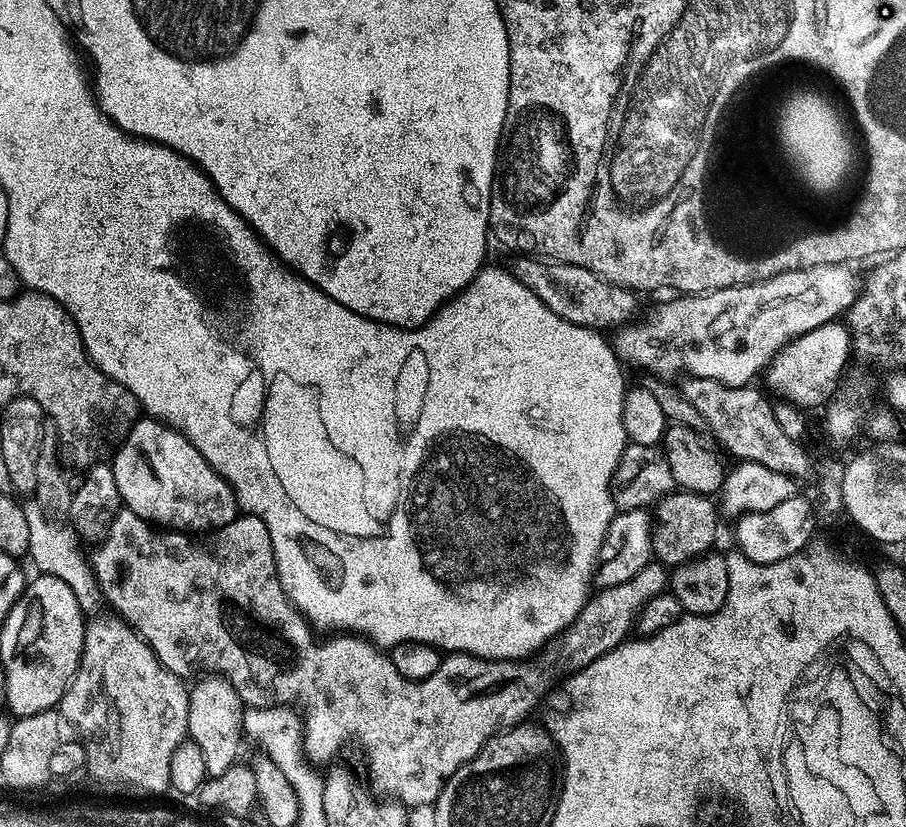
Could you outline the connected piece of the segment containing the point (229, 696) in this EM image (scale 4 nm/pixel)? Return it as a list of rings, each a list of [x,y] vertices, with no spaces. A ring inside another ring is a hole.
[[[204,674],[195,681],[196,685],[191,685],[190,691],[188,693],[188,736],[195,741],[196,745],[200,750],[202,750],[202,759],[206,761],[206,770],[209,776],[221,776],[226,774],[226,770],[230,770],[230,766],[237,763],[238,757],[236,756],[240,752],[240,740],[242,741],[242,733],[244,731],[244,709],[246,707],[244,700],[238,694],[238,690],[234,690],[234,686],[225,676],[222,674]]]

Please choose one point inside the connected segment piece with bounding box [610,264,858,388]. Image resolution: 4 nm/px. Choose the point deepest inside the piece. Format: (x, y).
(730, 335)

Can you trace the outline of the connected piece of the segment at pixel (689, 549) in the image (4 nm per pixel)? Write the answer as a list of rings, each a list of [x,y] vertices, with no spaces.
[[[673,490],[661,497],[655,505],[652,522],[653,557],[665,566],[675,566],[705,555],[716,540],[716,516],[717,505],[697,492]]]

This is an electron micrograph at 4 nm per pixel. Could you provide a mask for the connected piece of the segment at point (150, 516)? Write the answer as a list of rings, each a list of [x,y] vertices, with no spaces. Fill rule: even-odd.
[[[138,419],[111,457],[110,465],[114,482],[118,482],[121,505],[138,514],[138,518],[148,521],[149,525],[189,534],[208,534],[224,528],[238,515],[236,495],[228,481],[214,471],[206,458],[202,458],[200,451],[184,437],[183,432],[159,420]]]

